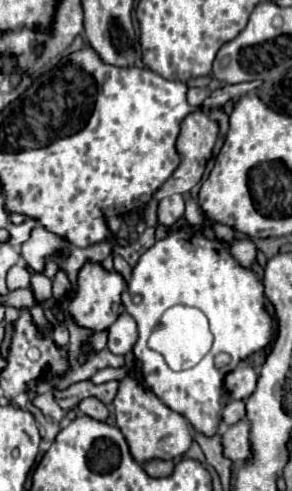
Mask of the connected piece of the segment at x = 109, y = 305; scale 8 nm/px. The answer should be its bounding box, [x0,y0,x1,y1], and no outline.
[67,263,125,331]

